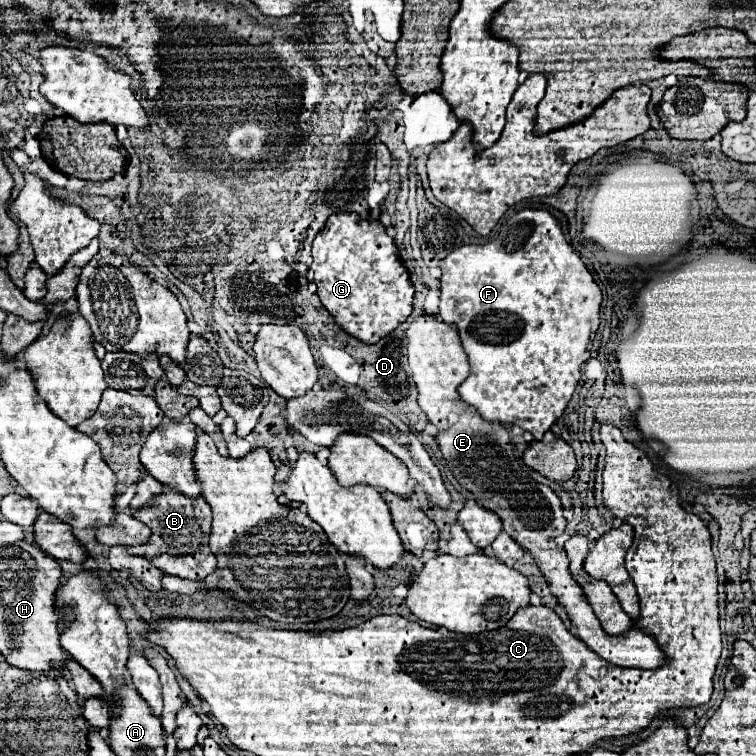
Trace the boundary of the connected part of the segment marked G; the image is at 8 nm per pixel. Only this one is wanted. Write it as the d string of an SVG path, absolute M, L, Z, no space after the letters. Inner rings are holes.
M340 212L332 214L324 228L318 232L312 244L312 270L314 270L314 282L318 286L318 296L324 308L334 316L336 324L340 324L348 334L354 338L376 344L380 338L390 334L398 324L402 324L410 312L412 312L412 300L414 300L414 284L410 282L408 270L404 268L398 248L388 236L386 228L380 222L364 220L354 212Z

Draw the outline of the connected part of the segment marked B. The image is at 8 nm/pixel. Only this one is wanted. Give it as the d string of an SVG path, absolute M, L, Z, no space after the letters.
M164 488L162 496L154 498L154 508L144 508L138 512L138 520L150 526L152 536L146 548L128 548L128 552L146 556L156 568L164 574L188 578L188 580L202 580L216 568L216 556L208 548L212 512L206 500L198 500L198 504L190 504L186 496L178 496L174 488Z

